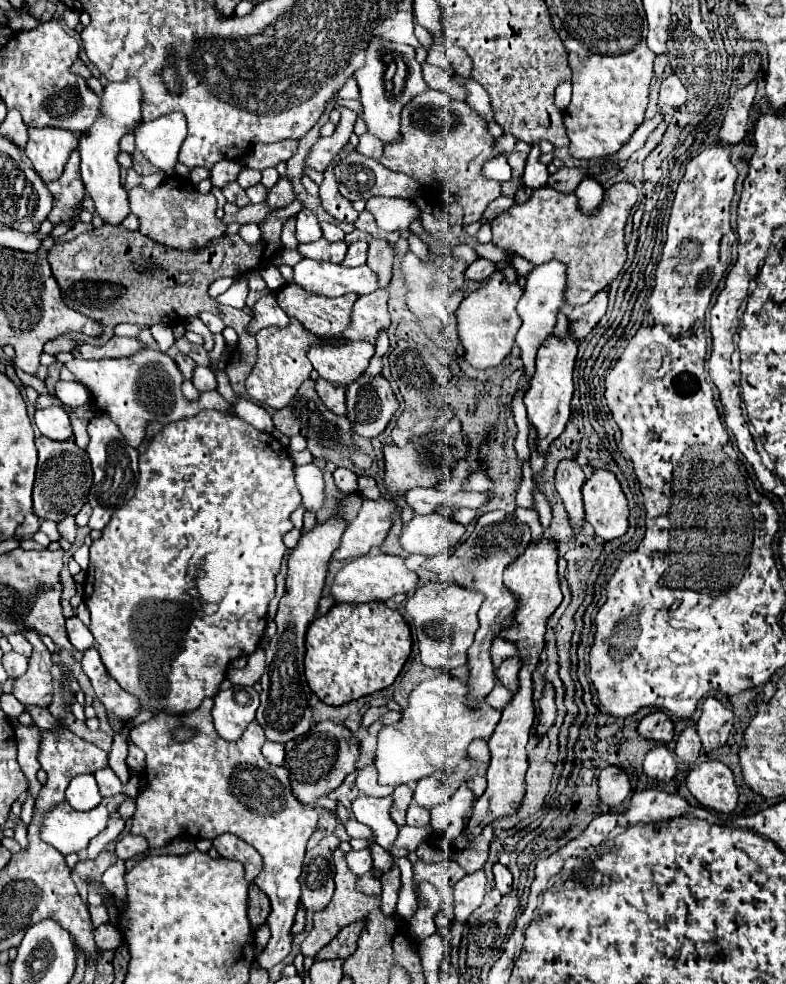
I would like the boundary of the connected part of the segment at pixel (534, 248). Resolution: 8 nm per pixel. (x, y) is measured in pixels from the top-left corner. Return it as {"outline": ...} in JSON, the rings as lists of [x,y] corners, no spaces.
{"outline":[[[616,183],[610,189],[606,189],[604,193],[604,201],[600,205],[600,211],[596,215],[582,215],[578,205],[576,205],[576,197],[570,195],[562,195],[550,187],[540,187],[532,193],[532,197],[526,203],[516,203],[514,207],[510,207],[508,211],[500,213],[492,225],[492,243],[504,251],[510,251],[522,259],[528,259],[532,265],[540,265],[546,261],[562,261],[568,269],[566,269],[566,305],[574,307],[574,305],[584,305],[588,303],[600,289],[604,289],[608,283],[612,283],[616,279],[616,275],[620,273],[624,261],[626,261],[626,245],[624,245],[624,225],[626,219],[632,211],[632,207],[638,201],[638,191],[632,183]]]}

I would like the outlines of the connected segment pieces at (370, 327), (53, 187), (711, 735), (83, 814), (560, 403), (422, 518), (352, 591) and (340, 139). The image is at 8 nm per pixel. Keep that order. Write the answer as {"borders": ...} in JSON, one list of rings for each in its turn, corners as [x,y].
{"borders":[[[[378,289],[374,293],[358,297],[358,301],[352,307],[350,327],[346,327],[344,335],[338,341],[334,341],[334,345],[344,345],[352,341],[366,341],[376,345],[378,335],[386,331],[390,325],[386,301],[388,301],[386,289]]],[[[78,150],[71,153],[62,177],[58,181],[48,183],[48,189],[54,197],[54,207],[48,215],[48,221],[52,225],[66,223],[68,227],[74,227],[72,225],[74,211],[78,209],[78,205],[85,195],[85,186],[80,174],[80,154]]],[[[708,697],[702,705],[702,715],[698,721],[698,735],[706,751],[722,747],[734,727],[734,713],[722,705],[716,697]]],[[[62,801],[42,815],[40,839],[56,847],[62,855],[78,853],[106,827],[108,815],[104,805],[92,811],[76,811],[70,803]]],[[[552,333],[552,339],[540,347],[540,355],[536,357],[536,375],[530,381],[530,389],[524,397],[526,409],[528,409],[528,421],[538,429],[538,447],[540,451],[548,451],[548,445],[564,431],[568,419],[570,419],[570,399],[574,393],[572,383],[572,371],[578,355],[578,341],[568,333],[566,337],[556,337]]],[[[434,511],[430,515],[414,515],[414,519],[402,529],[400,543],[408,553],[432,557],[454,547],[464,531],[464,525]]],[[[380,553],[376,557],[364,555],[358,557],[354,561],[350,561],[348,565],[344,565],[344,569],[336,575],[336,581],[332,585],[332,597],[336,597],[336,601],[352,601],[352,603],[370,603],[370,601],[388,601],[398,593],[408,593],[416,587],[418,583],[418,575],[414,571],[410,571],[404,565],[404,559],[398,555],[386,555]]],[[[342,109],[342,119],[340,119],[340,125],[336,127],[334,135],[332,137],[322,137],[318,139],[310,153],[308,153],[308,159],[306,163],[310,167],[314,167],[316,171],[326,171],[326,167],[332,163],[332,159],[344,149],[344,145],[348,143],[352,131],[354,131],[354,123],[358,119],[358,111],[352,111],[352,109]]]]}

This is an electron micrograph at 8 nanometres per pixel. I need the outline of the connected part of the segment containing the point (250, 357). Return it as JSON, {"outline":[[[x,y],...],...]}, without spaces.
{"outline":[[[286,219],[262,221],[262,239],[258,241],[258,245],[246,245],[240,235],[224,235],[206,247],[178,251],[158,245],[152,239],[144,237],[140,231],[128,231],[122,225],[102,225],[100,229],[78,235],[72,241],[54,245],[48,251],[48,263],[52,267],[54,279],[60,285],[64,301],[82,315],[100,321],[104,325],[104,333],[100,339],[92,339],[82,333],[64,333],[54,341],[48,341],[44,345],[44,353],[56,355],[62,351],[72,351],[76,345],[82,343],[102,345],[114,337],[114,327],[118,323],[166,323],[174,327],[188,317],[196,317],[198,313],[208,311],[218,315],[228,327],[232,327],[240,335],[242,345],[238,345],[236,351],[230,353],[226,375],[234,393],[248,399],[244,381],[256,363],[256,339],[246,333],[250,315],[234,307],[222,307],[212,297],[208,297],[206,289],[218,277],[240,277],[246,271],[262,267],[266,259],[270,261],[270,257],[274,257],[282,249],[280,231],[284,221]]]}

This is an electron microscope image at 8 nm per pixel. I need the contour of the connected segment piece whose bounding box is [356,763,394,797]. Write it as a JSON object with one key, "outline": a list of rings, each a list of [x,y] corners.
{"outline":[[[370,763],[370,765],[360,773],[360,777],[356,779],[358,791],[360,791],[362,795],[370,795],[370,797],[386,797],[386,795],[390,795],[394,789],[392,789],[392,787],[378,785],[376,777],[378,777],[378,773],[376,773],[376,769],[374,769],[374,763]]]}

